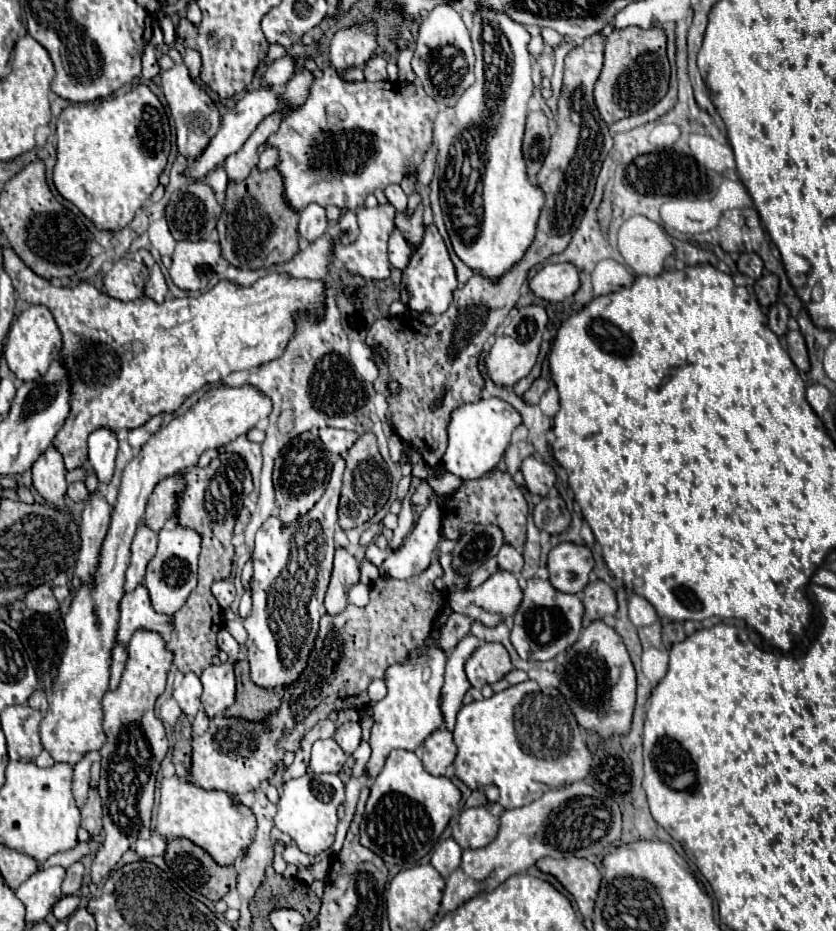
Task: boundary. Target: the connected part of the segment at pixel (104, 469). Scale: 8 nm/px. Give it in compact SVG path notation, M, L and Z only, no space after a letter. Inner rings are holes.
M100 427L88 437L88 459L98 475L98 479L106 485L114 475L114 459L118 451L118 435L106 427Z

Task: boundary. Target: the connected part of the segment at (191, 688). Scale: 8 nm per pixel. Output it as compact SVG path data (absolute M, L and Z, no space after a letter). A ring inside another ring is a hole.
M186 673L182 683L174 689L174 699L190 719L194 719L200 709L200 695L202 695L202 683L196 673Z

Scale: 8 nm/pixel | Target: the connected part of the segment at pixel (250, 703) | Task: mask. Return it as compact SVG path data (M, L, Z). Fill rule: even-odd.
M238 661L234 663L234 673L236 673L236 703L226 709L228 717L244 717L250 721L262 721L264 717L270 715L270 711L276 711L280 705L280 689L266 689L258 687L256 683L250 681L248 675L248 663Z

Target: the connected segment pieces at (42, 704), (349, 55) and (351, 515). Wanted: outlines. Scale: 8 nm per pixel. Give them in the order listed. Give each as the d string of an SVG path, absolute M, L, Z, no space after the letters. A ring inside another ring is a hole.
M34 691L34 695L30 695L30 699L28 699L28 705L30 707L34 707L34 709L38 709L40 713L44 713L46 711L46 695L44 695L44 691Z
M356 23L334 33L330 41L330 61L338 73L348 67L364 67L376 47L376 23Z
M364 433L346 455L346 471L344 471L342 495L340 495L340 507L338 507L340 527L346 531L352 527L364 525L368 519L374 517L378 509L386 505L388 495L390 495L390 473L376 447L376 435Z

